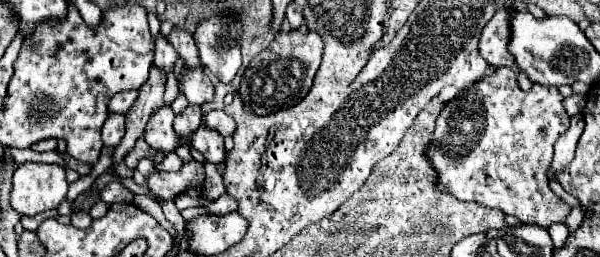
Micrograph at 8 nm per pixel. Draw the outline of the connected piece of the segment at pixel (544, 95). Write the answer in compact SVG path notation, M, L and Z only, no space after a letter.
M511 68L495 70L489 78L481 78L479 82L475 82L475 84L469 86L467 90L461 90L461 92L459 92L451 102L447 102L447 104L443 106L443 110L439 112L439 116L437 116L437 120L435 120L433 138L431 138L429 146L425 148L425 156L431 160L431 166L433 166L435 174L437 174L437 178L435 178L435 188L441 190L441 192L451 194L453 198L457 198L457 200L461 200L461 202L477 202L477 204L483 204L483 206L487 206L487 208L497 208L497 210L501 210L501 212L505 212L505 214L517 216L521 222L535 222L535 224L539 224L539 226L543 226L543 228L549 228L549 226L555 224L555 222L565 222L565 218L567 218L569 212L571 212L571 206L569 206L565 200L561 200L561 198L549 188L549 182L547 182L547 166L549 166L551 160L553 160L553 144L555 144L555 140L557 140L567 128L569 128L569 114L567 114L565 108L563 108L563 96L559 94L557 88L553 88L553 86L533 86L529 92L523 92L523 90L519 88L517 76L513 74Z

